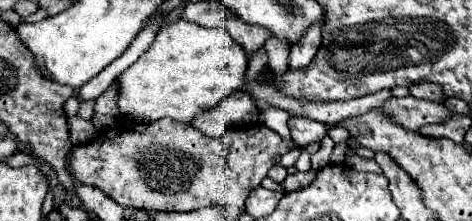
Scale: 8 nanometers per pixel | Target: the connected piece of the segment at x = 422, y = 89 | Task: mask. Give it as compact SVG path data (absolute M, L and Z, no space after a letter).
M419 83L419 85L411 85L409 87L409 95L417 97L417 99L425 99L425 101L441 101L443 91L439 89L439 85L435 83Z

